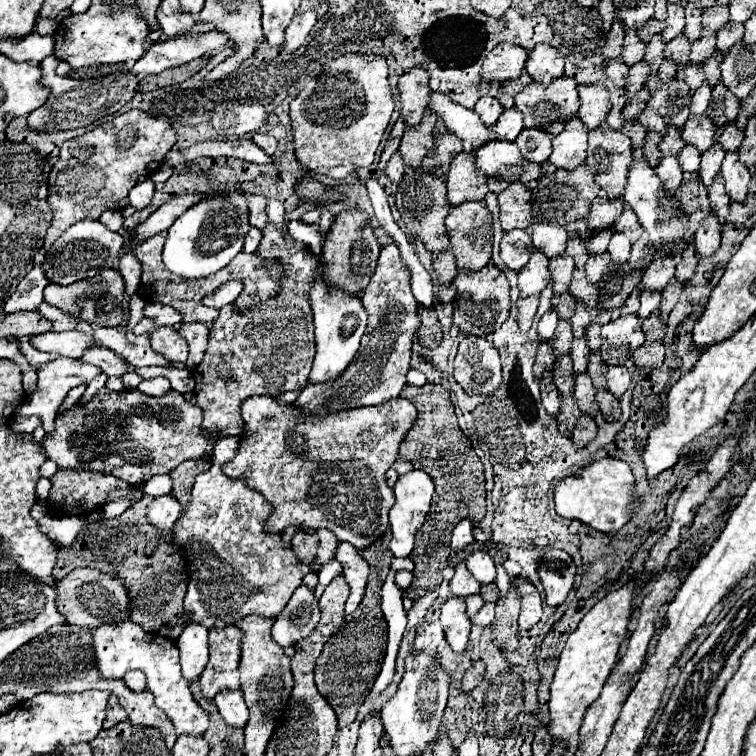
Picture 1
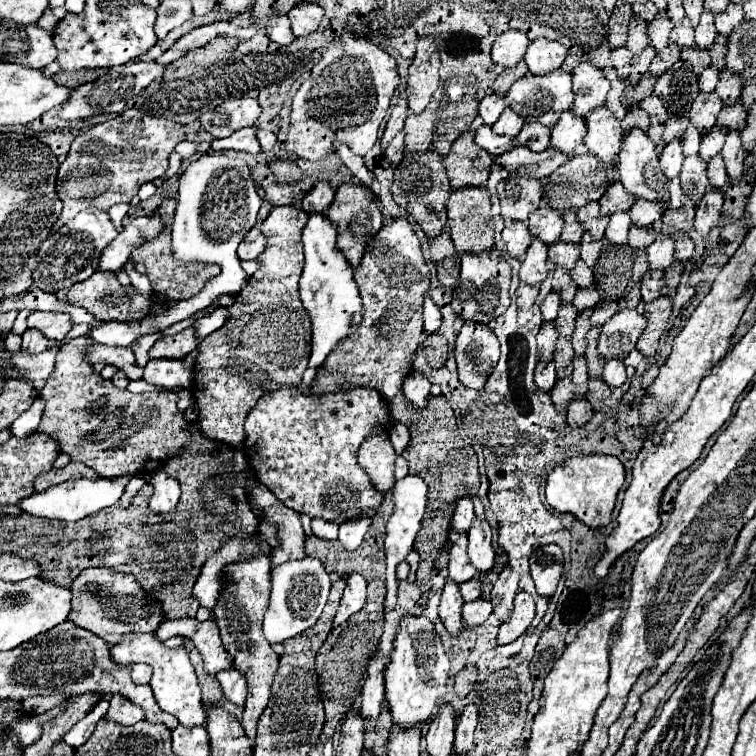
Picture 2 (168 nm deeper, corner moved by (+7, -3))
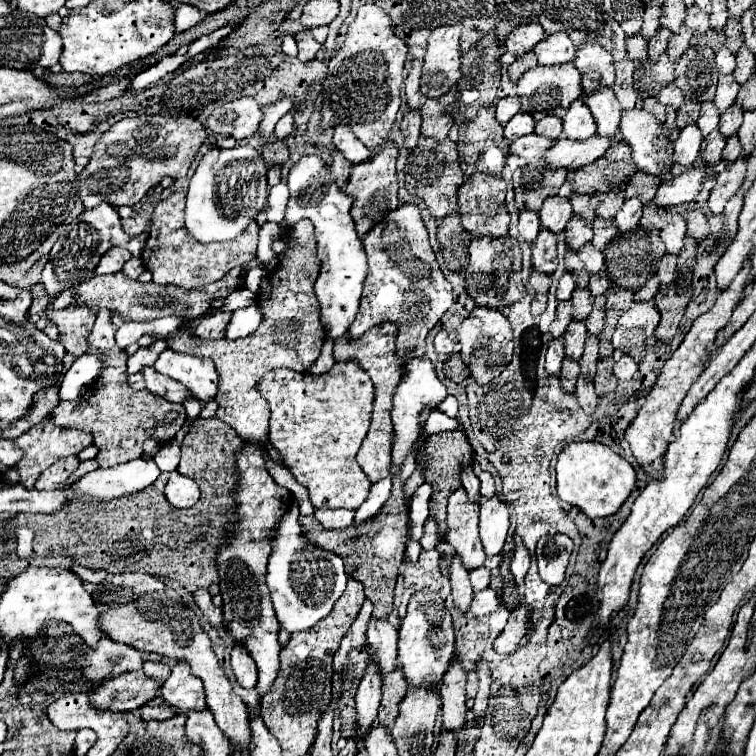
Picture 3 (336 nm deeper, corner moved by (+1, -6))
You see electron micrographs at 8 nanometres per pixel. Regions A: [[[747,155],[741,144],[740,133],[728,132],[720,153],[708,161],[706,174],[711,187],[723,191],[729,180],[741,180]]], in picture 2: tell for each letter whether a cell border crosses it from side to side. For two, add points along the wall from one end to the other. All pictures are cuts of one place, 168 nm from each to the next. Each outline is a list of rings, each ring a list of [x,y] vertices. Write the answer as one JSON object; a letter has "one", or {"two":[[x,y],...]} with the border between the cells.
{"A":{"two":[[720,152],[725,175],[729,179]]}}

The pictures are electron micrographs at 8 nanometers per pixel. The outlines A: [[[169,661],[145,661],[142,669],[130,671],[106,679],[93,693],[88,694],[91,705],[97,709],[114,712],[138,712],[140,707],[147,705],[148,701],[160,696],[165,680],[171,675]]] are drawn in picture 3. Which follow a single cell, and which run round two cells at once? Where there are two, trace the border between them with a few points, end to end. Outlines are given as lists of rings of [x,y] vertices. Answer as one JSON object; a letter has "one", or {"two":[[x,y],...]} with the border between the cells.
{"A":{"two":[[142,669],[146,676],[164,681]]}}

